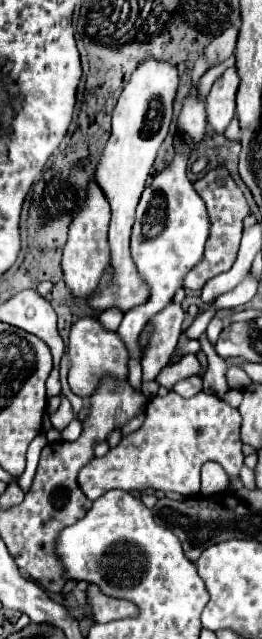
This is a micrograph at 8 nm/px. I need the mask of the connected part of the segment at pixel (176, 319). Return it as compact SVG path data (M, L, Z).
M174 301L156 313L156 317L148 319L152 325L152 335L142 355L142 381L154 381L160 369L170 363L182 333L182 321L184 311Z

